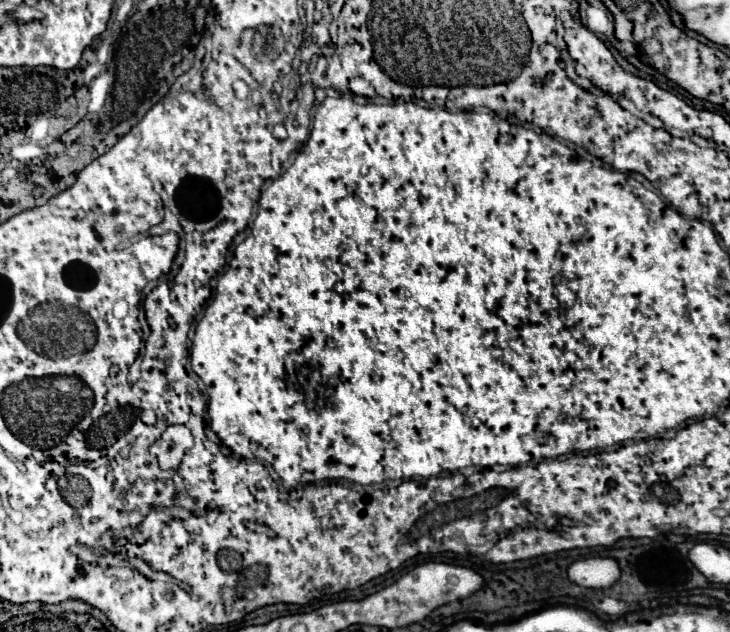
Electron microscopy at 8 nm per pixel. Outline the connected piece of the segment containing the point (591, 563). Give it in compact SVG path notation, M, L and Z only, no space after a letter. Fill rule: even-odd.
M588 558L570 564L568 578L584 588L606 590L618 582L618 564L612 558Z

